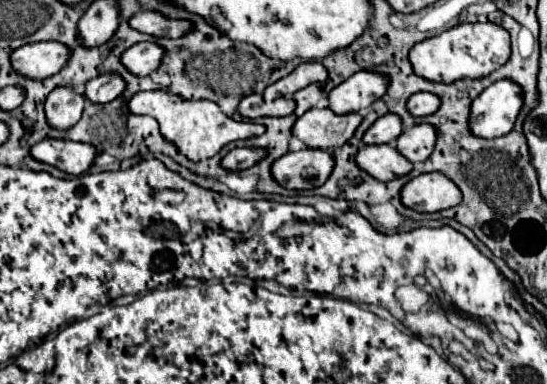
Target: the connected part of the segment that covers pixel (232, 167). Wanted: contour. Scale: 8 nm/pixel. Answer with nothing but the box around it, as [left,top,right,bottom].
[221,149,265,171]

